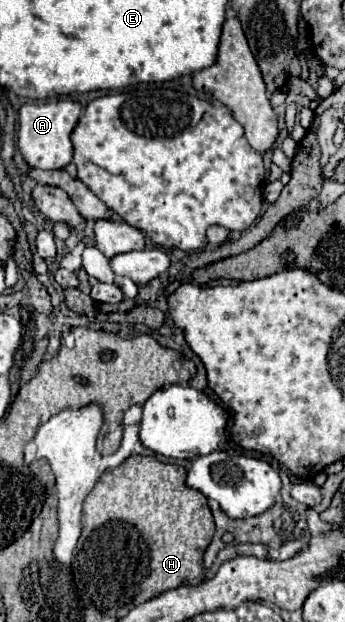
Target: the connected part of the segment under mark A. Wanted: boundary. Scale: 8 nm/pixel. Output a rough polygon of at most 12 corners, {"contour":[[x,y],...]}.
{"contour":[[80,103],[20,106],[18,150],[32,168],[72,162]]}

